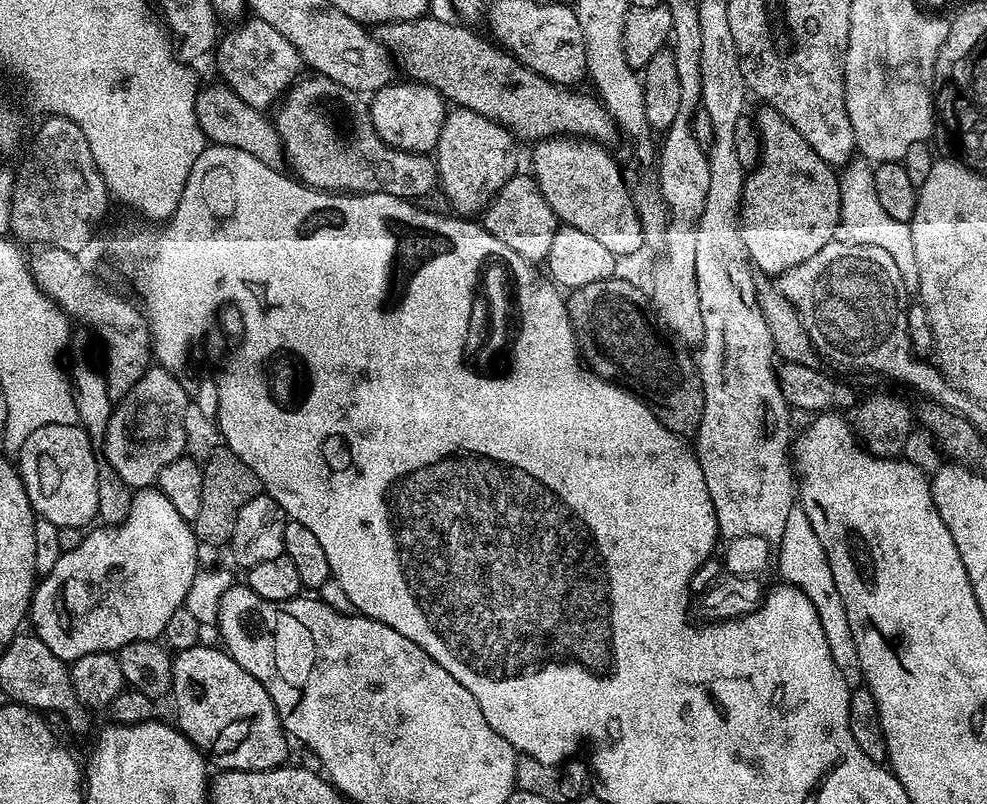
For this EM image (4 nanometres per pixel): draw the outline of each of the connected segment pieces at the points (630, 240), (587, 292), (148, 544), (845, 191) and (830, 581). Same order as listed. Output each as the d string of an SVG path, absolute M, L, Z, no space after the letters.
M552 137L539 141L533 148L536 149L532 152L531 175L542 190L546 202L550 202L550 210L554 210L560 224L569 224L574 226L574 230L590 234L615 256L634 254L645 247L640 215L636 213L632 194L624 183L621 165L616 165L615 158L604 149L607 147L588 140L577 140L575 137Z
M615 278L571 289L566 296L568 320L576 335L580 355L603 380L638 390L640 399L662 426L681 438L691 437L700 429L704 409L697 361L684 352L675 352L670 345L660 341L658 333L648 329L640 299L641 293L634 285Z
M155 486L139 489L133 495L129 516L120 524L99 527L93 527L85 535L82 546L61 551L54 570L37 583L32 594L30 624L32 620L35 635L65 662L95 652L115 653L135 640L163 637L174 610L185 607L187 591L198 571L198 541L193 525Z
M853 158L843 165L840 177L840 228L843 235L851 240L853 244L869 244L870 246L882 246L890 258L894 258L898 265L898 274L902 274L902 282L910 294L916 294L920 291L920 282L918 280L918 258L914 254L914 234L912 225L909 222L898 222L898 218L890 218L886 214L884 207L878 202L878 193L874 190L873 165L863 158Z
M797 506L790 510L790 514L787 515L786 528L778 543L778 549L780 549L780 557L778 555L775 557L774 564L775 567L780 567L781 577L779 579L785 584L793 584L794 587L806 594L806 598L810 598L810 602L814 602L814 610L818 610L818 618L822 622L822 630L826 634L826 642L830 646L830 654L834 658L838 670L842 670L842 674L849 685L859 685L862 677L860 663L858 662L858 650L854 650L854 634L850 634L850 622L846 618L846 606L842 606L838 586L834 586L834 574L830 574L830 566L826 554L822 550L822 542L818 542L818 534L814 534L803 508Z

